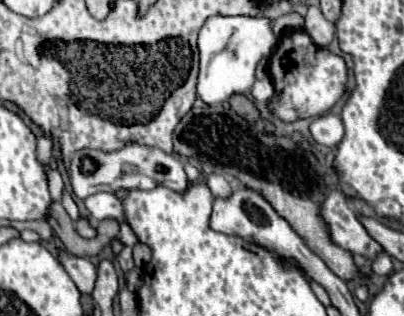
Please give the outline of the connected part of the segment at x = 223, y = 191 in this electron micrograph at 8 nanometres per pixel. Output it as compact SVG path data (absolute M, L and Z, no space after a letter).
M209 174L207 186L213 192L213 196L217 196L217 198L229 198L231 196L231 184L221 174Z

